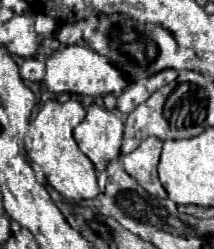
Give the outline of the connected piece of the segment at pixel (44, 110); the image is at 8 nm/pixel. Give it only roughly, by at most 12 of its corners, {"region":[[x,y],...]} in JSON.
{"region":[[47,100],[23,148],[67,200],[97,196],[73,140],[85,108]]}

